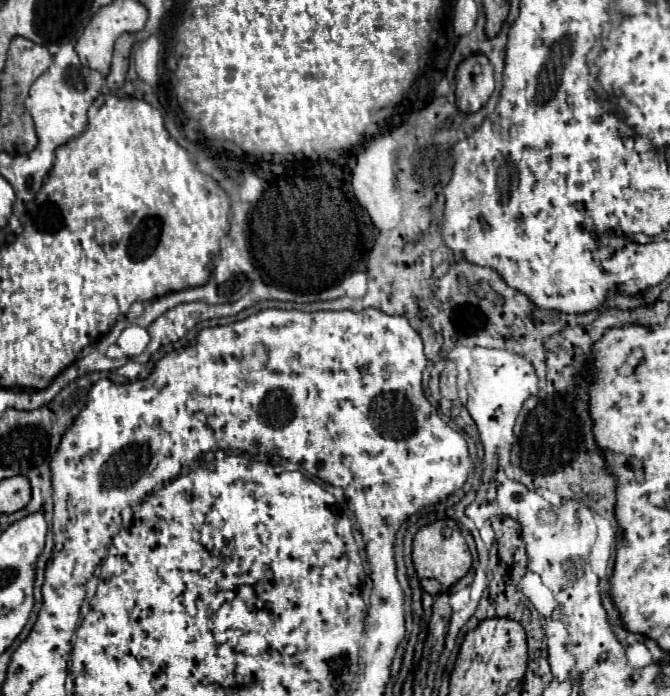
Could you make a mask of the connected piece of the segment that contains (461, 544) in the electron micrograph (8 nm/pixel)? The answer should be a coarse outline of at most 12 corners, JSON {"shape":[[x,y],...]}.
{"shape":[[454,520],[414,536],[418,578],[446,590],[472,566]]}

